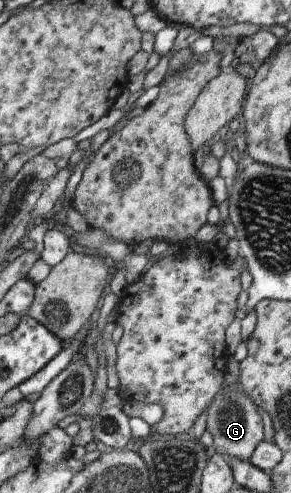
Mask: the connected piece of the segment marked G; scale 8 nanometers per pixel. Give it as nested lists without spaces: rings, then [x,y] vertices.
[[[239,382],[227,387],[223,384],[220,392],[206,406],[206,426],[212,434],[217,453],[221,453],[225,458],[248,460],[257,445],[264,440],[263,421],[256,408],[252,398],[240,388]]]

